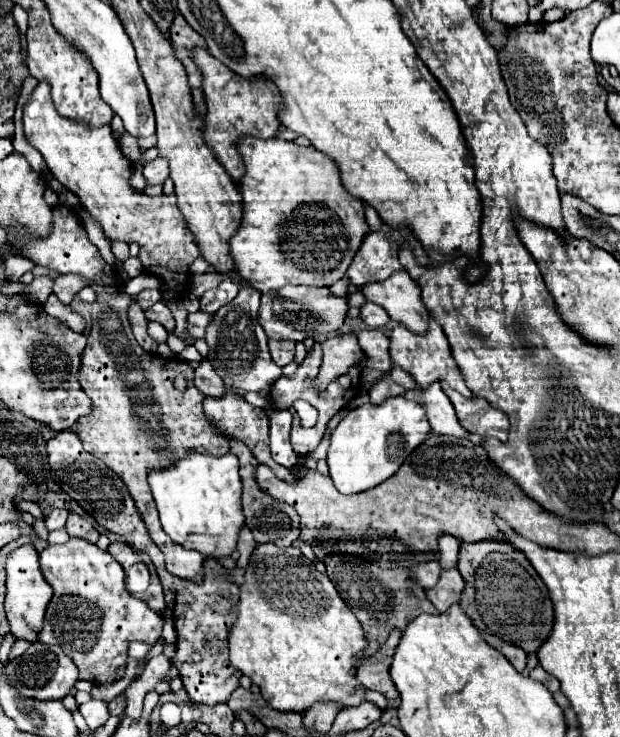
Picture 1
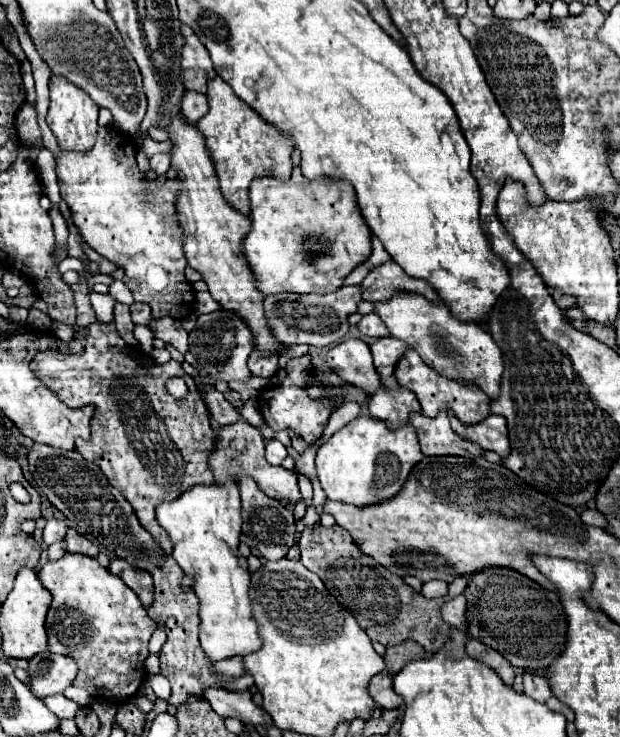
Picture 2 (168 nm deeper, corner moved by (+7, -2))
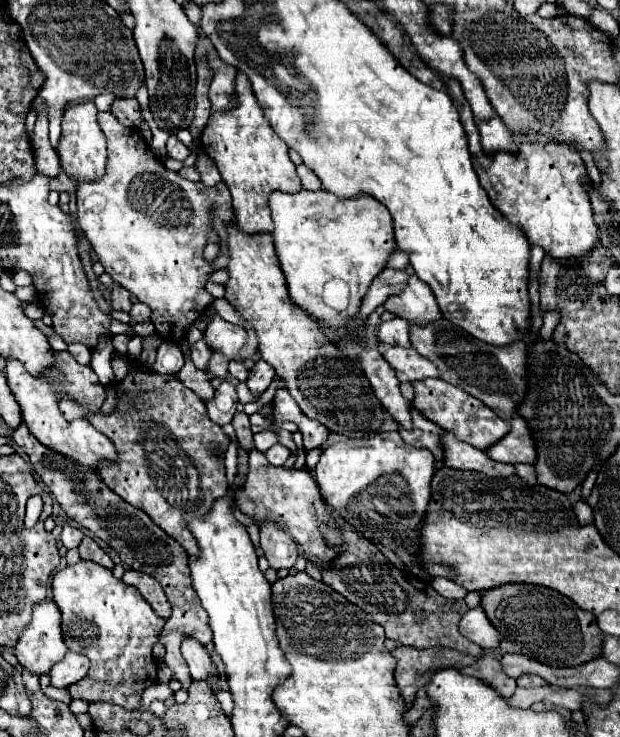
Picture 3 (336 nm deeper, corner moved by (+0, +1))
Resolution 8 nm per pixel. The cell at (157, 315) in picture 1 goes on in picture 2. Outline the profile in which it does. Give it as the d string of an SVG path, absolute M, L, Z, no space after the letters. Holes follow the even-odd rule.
M172 317L152 319L150 329L152 329L154 337L162 339L164 343L172 343L180 353L188 351L188 333L180 327L178 319L172 319Z

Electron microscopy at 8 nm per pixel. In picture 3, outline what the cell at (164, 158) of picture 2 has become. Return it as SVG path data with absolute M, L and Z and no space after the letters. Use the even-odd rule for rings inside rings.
M171 134L171 138L167 140L167 154L171 158L175 158L175 160L185 160L191 152L189 152L189 148L185 144L179 142L179 138L175 134Z

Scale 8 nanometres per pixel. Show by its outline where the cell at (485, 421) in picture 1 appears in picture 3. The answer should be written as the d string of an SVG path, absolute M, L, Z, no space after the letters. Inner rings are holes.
M515 416L511 420L511 432L499 440L497 444L493 444L487 450L487 456L497 460L497 462L505 462L505 464L535 464L537 454L535 454L535 440L529 432L529 426L525 420L521 420L519 416Z

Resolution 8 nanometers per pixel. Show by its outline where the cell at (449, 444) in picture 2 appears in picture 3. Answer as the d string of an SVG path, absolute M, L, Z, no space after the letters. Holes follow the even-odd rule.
M449 432L443 436L443 450L445 450L445 466L451 466L455 470L471 470L485 476L513 476L515 468L511 464L501 464L491 460L485 452L471 448L467 442L455 440L455 436L449 436Z

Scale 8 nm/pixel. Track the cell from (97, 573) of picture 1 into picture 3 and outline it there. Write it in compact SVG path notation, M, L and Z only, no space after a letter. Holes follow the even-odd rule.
M81 560L75 566L67 566L57 572L53 578L53 600L63 616L63 638L69 650L85 654L91 660L89 674L79 682L67 688L71 698L79 698L85 702L111 702L123 706L127 710L135 710L141 704L141 694L145 688L157 682L157 664L151 654L153 644L159 640L159 632L163 628L163 620L153 612L153 608L139 596L137 588L131 588L117 580L111 570Z

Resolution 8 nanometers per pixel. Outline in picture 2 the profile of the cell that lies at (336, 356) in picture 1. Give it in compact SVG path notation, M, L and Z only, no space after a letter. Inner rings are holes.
M346 339L330 347L326 361L330 369L350 385L362 387L368 393L376 393L382 387L372 363L372 353L362 339Z

